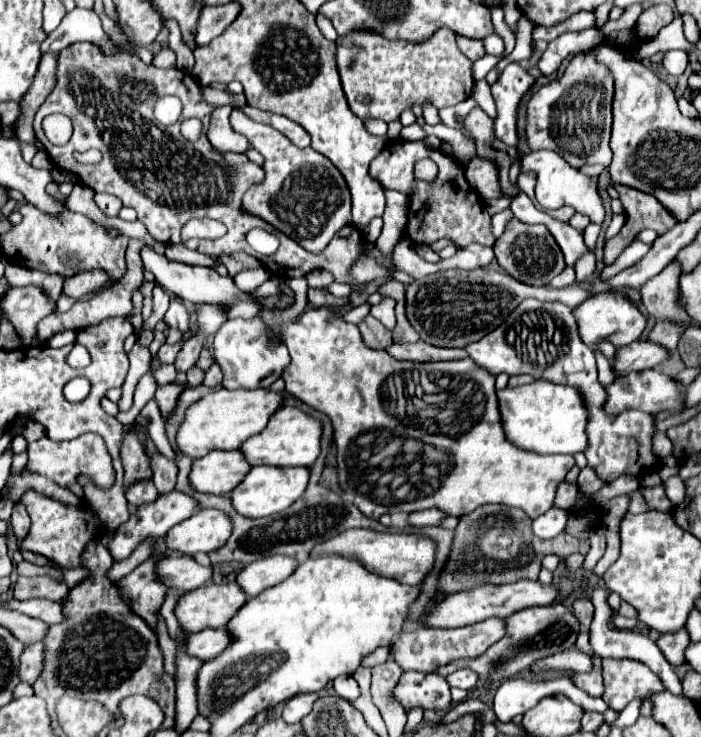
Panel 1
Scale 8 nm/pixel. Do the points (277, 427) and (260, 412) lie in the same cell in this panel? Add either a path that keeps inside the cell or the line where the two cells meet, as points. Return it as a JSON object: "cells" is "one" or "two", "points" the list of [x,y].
{"cells":"two","points":[[238,450],[247,439],[263,431],[271,415],[284,404]]}

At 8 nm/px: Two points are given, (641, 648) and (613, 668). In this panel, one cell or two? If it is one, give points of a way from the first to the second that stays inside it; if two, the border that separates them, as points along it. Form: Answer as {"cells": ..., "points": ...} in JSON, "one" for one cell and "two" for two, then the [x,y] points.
{"cells":"two","points":[[602,660],[604,658],[634,659],[635,661],[645,663],[659,677],[664,690]]}

